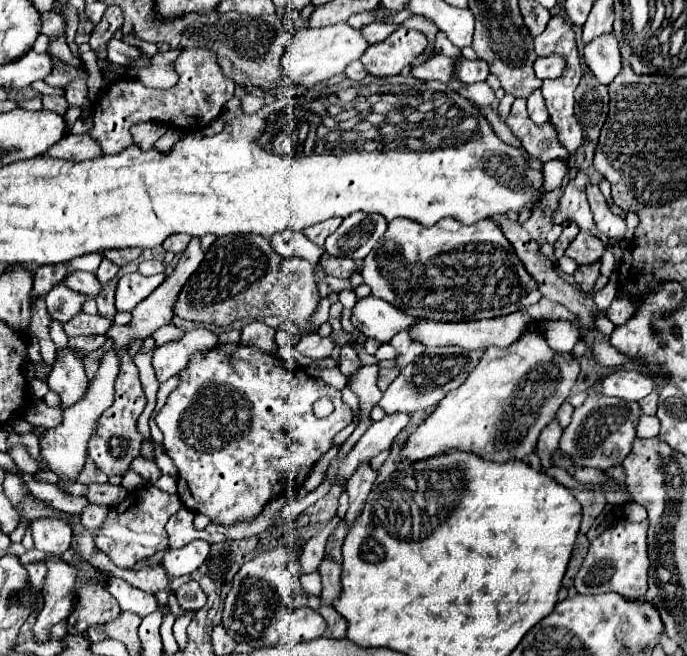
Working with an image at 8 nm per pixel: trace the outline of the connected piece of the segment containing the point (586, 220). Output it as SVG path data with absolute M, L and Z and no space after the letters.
M578 171L578 177L574 181L568 181L560 201L558 201L558 209L552 215L552 223L560 225L564 221L574 221L582 231L592 233L594 237L602 239L604 244L608 243L608 237L604 237L604 233L598 233L594 227L594 219L592 219L592 211L588 207L586 201L586 193L584 193L584 185L588 181L588 175Z

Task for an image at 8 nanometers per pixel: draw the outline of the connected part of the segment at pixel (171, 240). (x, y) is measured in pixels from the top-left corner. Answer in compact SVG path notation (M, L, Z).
M176 233L176 235L170 235L170 237L162 243L162 247L164 247L166 251L172 251L172 253L182 253L182 251L184 251L184 247L188 245L188 241L190 241L190 237L188 237L188 235Z

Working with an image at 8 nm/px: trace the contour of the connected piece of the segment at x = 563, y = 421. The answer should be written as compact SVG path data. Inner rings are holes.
M566 401L566 403L564 403L560 409L558 409L558 415L556 415L556 419L558 419L562 428L566 428L570 424L572 411L574 411L574 407L572 407L568 401Z

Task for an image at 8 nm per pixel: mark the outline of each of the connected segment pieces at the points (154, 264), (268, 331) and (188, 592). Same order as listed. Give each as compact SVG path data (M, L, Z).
M144 261L144 263L140 263L138 273L156 275L156 273L164 273L164 269L166 269L166 265L162 261Z
M252 321L242 327L240 341L244 345L256 345L256 347L264 349L266 353L278 353L278 345L274 341L274 335L276 335L276 329L264 325L260 321Z
M196 581L184 583L176 591L176 597L178 597L178 605L186 611L196 611L196 609L202 609L206 605L206 595L204 595L204 591L200 589L200 585Z

